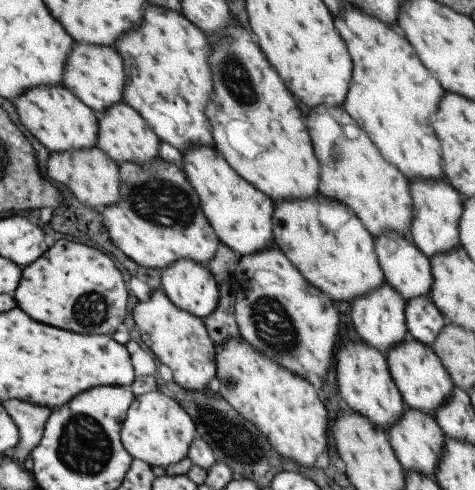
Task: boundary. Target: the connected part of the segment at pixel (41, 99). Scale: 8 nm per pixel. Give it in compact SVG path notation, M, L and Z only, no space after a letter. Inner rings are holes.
M63 84L32 87L13 101L24 128L50 153L94 146L97 142L98 115L74 96Z

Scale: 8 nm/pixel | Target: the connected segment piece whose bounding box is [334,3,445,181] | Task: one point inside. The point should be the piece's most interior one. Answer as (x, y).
(392, 95)

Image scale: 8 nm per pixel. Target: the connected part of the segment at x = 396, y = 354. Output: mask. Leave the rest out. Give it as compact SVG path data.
M408 337L398 343L397 347L390 348L386 358L390 376L398 387L406 407L420 410L434 417L441 404L447 403L452 396L455 384L430 345Z

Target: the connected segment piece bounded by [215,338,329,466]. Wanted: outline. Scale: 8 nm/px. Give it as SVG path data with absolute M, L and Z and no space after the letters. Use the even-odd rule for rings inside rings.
M231 338L216 346L215 361L219 394L256 426L282 456L294 458L302 466L324 464L328 452L328 410L308 380L259 353L244 339Z

